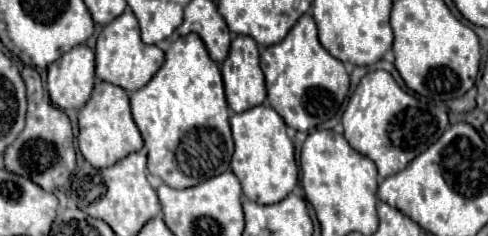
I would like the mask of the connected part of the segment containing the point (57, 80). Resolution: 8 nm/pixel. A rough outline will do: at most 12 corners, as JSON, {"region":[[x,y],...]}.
{"region":[[74,46],[48,66],[50,100],[80,110],[92,94],[94,50]]}

